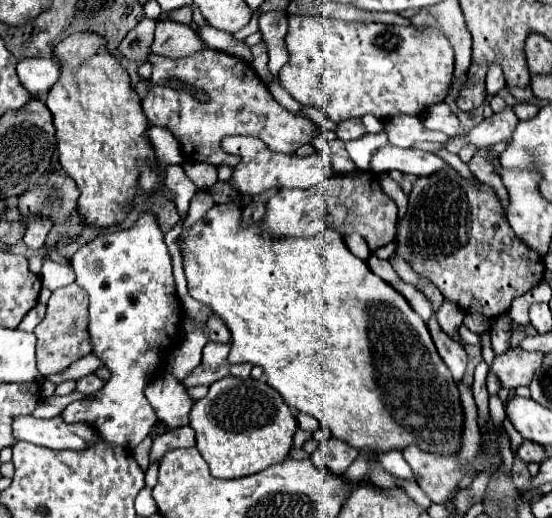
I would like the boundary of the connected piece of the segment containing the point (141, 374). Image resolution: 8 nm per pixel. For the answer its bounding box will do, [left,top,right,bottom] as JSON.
[61,213,181,449]

